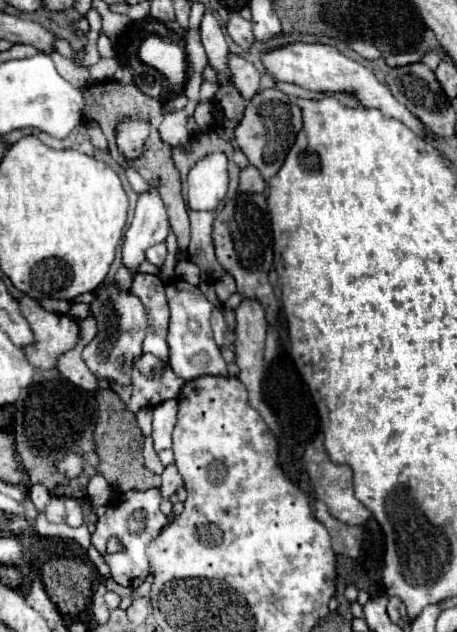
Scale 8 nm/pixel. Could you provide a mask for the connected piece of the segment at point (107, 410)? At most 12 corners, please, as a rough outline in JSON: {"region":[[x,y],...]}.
{"region":[[96,390],[98,474],[120,492],[158,488],[136,416]]}

